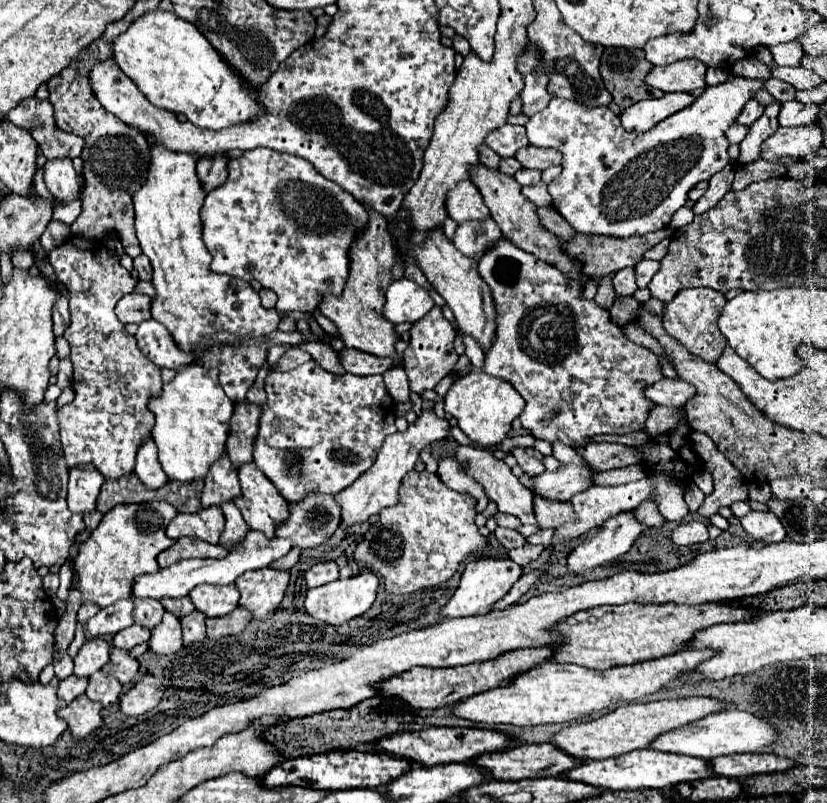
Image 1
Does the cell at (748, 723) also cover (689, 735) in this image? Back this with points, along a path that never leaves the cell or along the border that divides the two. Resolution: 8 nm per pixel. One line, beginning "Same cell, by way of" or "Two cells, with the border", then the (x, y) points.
Same cell, by way of (719, 735)

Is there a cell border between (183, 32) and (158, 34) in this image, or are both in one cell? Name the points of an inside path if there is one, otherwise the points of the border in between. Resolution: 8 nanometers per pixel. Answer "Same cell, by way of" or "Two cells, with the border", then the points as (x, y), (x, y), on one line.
Same cell, by way of (171, 31)

